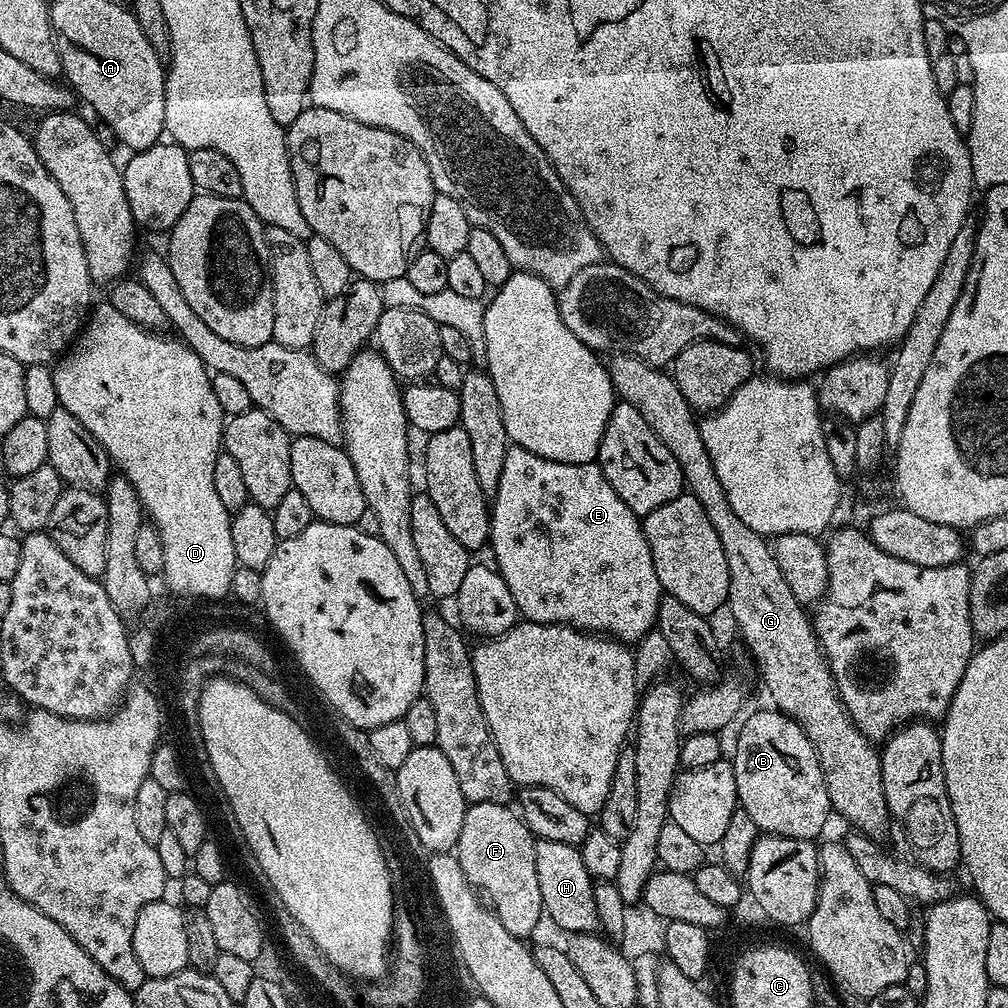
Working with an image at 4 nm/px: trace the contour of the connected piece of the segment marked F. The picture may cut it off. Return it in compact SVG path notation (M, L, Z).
M469 803L466 814L462 818L462 834L458 834L458 842L454 849L456 860L462 866L469 884L476 889L477 893L482 894L483 899L502 922L502 926L506 926L510 934L521 938L528 938L544 916L542 890L538 890L536 841L537 837L533 836L531 830L524 824L519 811L513 810L507 803Z

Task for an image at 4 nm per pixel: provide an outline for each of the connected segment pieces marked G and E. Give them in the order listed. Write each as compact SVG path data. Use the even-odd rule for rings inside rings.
M616 354L611 357L612 364L607 365L608 376L612 379L612 389L623 403L634 406L642 418L646 418L646 426L658 434L658 438L674 454L680 463L684 475L687 491L698 502L702 502L702 510L706 510L706 518L710 518L710 526L718 533L718 542L722 542L722 550L726 553L726 566L730 570L730 590L728 591L727 611L732 611L732 620L744 639L750 655L756 659L756 668L760 671L760 680L768 691L768 696L773 700L775 707L784 715L792 717L802 726L806 738L814 746L818 754L818 762L822 766L822 778L826 782L826 794L832 803L832 812L840 815L849 825L849 829L869 836L871 840L887 841L890 813L886 794L882 786L882 766L880 765L880 752L877 745L862 734L862 730L850 718L846 706L840 701L836 692L836 683L824 657L824 650L816 636L813 621L806 613L805 605L794 598L790 586L786 586L786 578L782 578L782 570L778 570L778 562L772 553L771 543L760 536L738 514L726 498L726 490L722 490L722 482L718 482L718 474L714 474L714 464L710 462L710 454L706 454L704 434L698 423L697 413L686 402L682 390L678 390L675 380L667 371L658 369L637 356Z
M509 447L506 462L502 465L502 478L498 482L498 490L490 504L490 515L492 518L490 549L492 548L493 554L496 555L494 564L500 577L506 582L506 586L510 586L510 594L514 594L517 613L525 621L534 624L569 624L572 628L603 634L621 642L637 642L647 632L655 629L662 589L658 582L658 574L654 570L654 558L646 542L641 517L635 516L630 506L626 506L626 502L622 502L622 498L614 494L614 486L606 482L606 474L602 474L599 463L554 462L525 448Z

